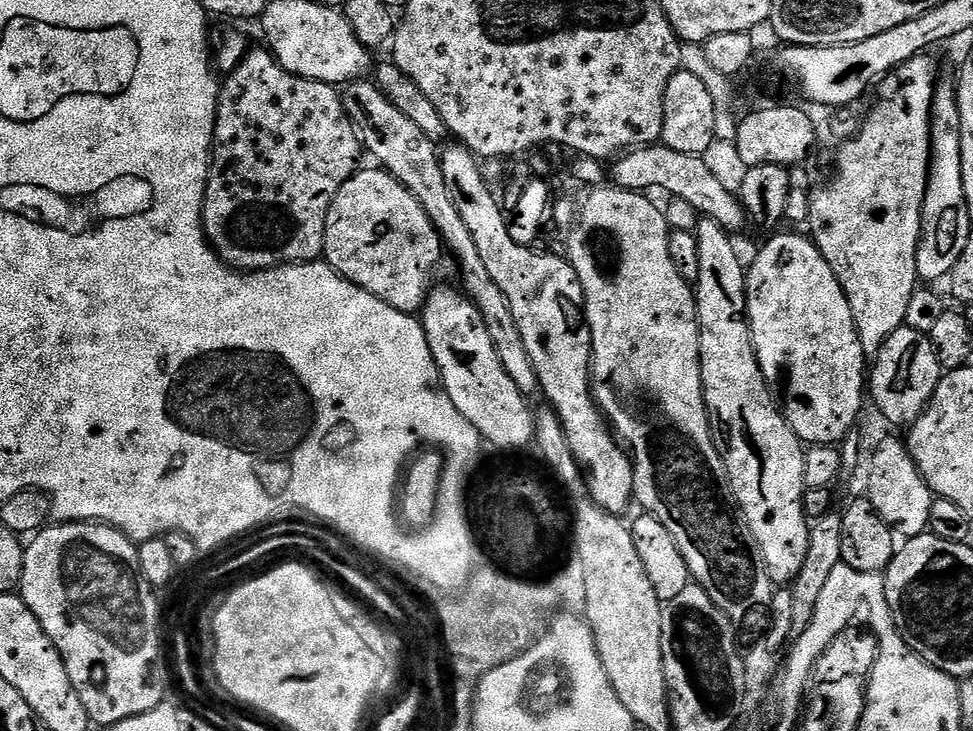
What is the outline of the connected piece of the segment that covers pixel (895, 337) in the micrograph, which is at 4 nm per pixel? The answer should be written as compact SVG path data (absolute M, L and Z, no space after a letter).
M905 326L894 330L870 368L870 400L894 426L910 426L924 413L942 375L942 365L927 331Z

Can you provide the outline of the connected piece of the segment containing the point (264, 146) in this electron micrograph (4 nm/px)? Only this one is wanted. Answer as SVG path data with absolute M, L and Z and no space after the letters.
M267 47L255 48L244 53L242 62L238 62L236 69L227 73L220 84L220 96L216 99L216 125L212 135L212 158L208 165L208 185L204 191L204 234L212 245L213 252L229 268L237 270L282 268L285 264L319 261L324 255L324 231L332 200L343 184L357 172L359 164L356 163L362 157L360 139L354 126L348 121L348 115L340 101L340 92L333 85L288 73Z

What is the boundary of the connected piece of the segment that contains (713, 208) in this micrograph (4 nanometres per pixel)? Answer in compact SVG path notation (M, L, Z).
M657 142L647 148L633 148L623 153L611 165L611 183L617 188L641 194L647 193L647 188L661 188L662 191L668 192L669 197L677 196L690 202L690 206L694 206L694 210L701 217L718 222L718 226L722 226L729 234L737 234L736 232L743 230L744 224L746 228L740 197L712 173L712 168L706 161L704 156L678 154L678 150L670 150L665 148L663 143Z

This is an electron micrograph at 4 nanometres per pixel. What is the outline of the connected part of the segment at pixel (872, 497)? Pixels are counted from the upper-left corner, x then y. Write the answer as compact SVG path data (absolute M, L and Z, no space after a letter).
M896 436L884 440L871 455L867 499L879 516L901 537L920 536L929 529L930 506L935 500L927 482L922 478L907 445Z

